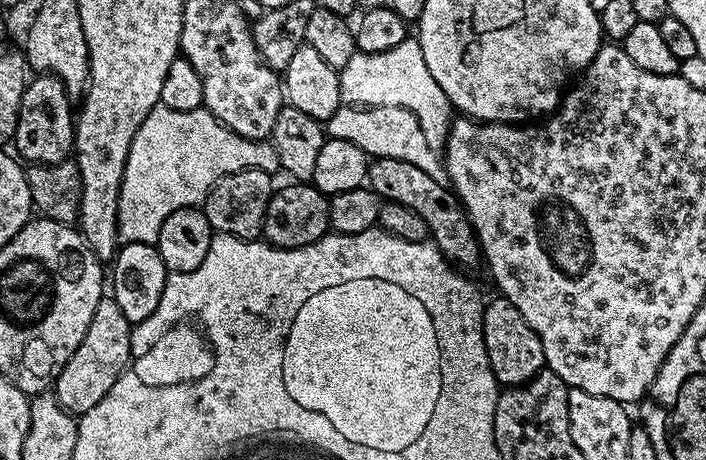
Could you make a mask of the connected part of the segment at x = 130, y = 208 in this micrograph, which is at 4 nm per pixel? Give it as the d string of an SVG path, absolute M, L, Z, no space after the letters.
M159 103L142 122L138 134L134 134L134 142L130 146L130 154L126 158L126 170L122 178L122 190L118 198L118 230L117 237L123 243L155 244L158 234L162 230L162 222L174 214L179 208L195 208L203 205L210 194L210 190L226 174L234 174L238 170L257 168L263 172L279 173L281 167L276 148L268 140L251 140L234 134L234 130L227 128L207 108L201 106L183 112L170 110Z

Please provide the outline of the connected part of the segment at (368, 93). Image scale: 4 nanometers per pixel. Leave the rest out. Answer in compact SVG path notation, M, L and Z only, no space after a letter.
M419 39L398 42L394 50L382 50L382 54L356 51L339 73L340 105L326 122L327 135L354 142L369 158L402 158L426 170L434 182L448 184L444 146L454 109L442 94L442 86L430 78Z

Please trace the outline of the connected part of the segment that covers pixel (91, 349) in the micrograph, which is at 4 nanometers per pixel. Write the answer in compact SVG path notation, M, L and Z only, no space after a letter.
M102 298L98 306L94 306L94 318L90 318L90 326L86 326L86 334L82 342L78 342L78 350L70 354L70 362L62 366L54 385L56 401L63 408L79 418L84 413L94 410L106 394L110 394L110 386L118 382L132 359L133 325L122 314L118 302L111 298Z

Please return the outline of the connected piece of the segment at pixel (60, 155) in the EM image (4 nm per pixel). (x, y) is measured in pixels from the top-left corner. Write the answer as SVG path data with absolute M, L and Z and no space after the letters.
M36 74L24 85L14 148L29 165L57 164L73 155L74 104L72 108L71 103L68 91L57 76Z

